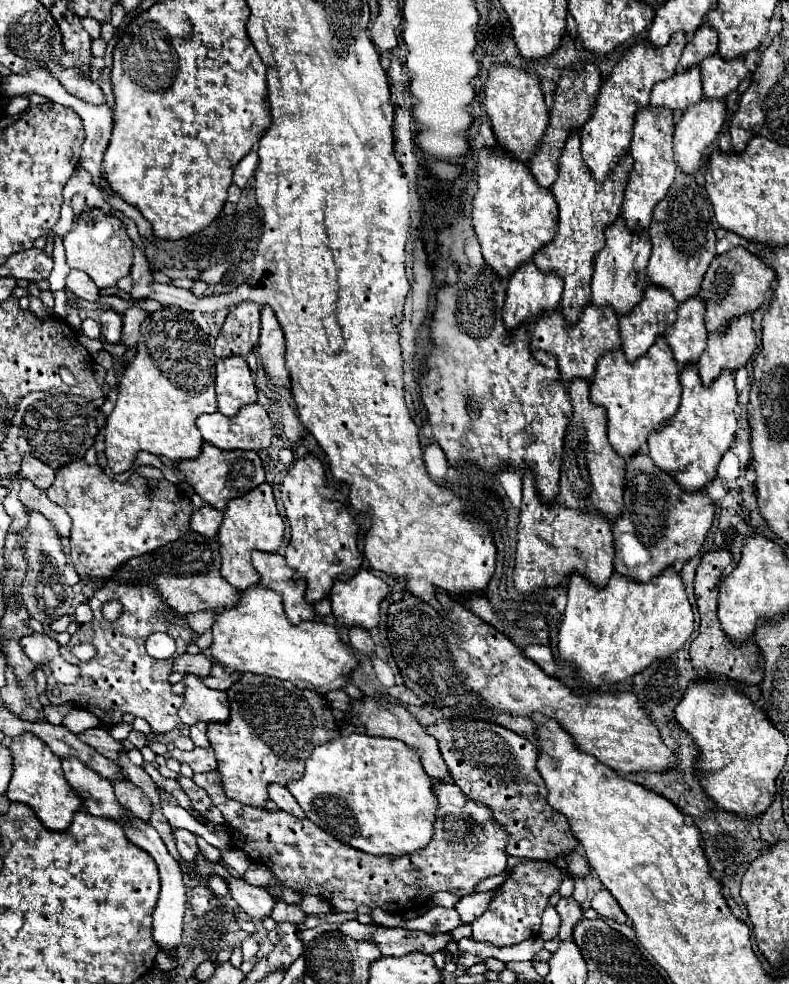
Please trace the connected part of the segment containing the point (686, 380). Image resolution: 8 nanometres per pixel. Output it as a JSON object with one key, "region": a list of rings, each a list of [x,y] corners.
{"region":[[[696,366],[682,368],[680,384],[682,402],[678,406],[678,412],[672,416],[670,422],[664,422],[648,436],[648,446],[654,464],[662,470],[668,470],[682,488],[694,492],[702,490],[710,480],[716,478],[720,458],[732,446],[738,422],[734,414],[734,408],[738,404],[738,392],[732,372],[722,372],[722,376],[714,380],[714,384],[704,386]]]}

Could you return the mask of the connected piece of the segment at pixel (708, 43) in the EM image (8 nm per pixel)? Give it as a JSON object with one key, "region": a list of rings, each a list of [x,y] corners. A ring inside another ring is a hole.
{"region":[[[702,24],[702,28],[698,28],[698,32],[694,32],[694,36],[690,36],[690,40],[680,56],[680,66],[682,68],[696,66],[706,56],[714,54],[716,48],[718,48],[718,34],[714,32],[714,28],[710,28],[710,24]]]}

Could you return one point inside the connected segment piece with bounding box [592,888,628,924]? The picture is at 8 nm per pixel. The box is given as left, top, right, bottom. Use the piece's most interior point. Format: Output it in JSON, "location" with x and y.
{"location":[603,903]}

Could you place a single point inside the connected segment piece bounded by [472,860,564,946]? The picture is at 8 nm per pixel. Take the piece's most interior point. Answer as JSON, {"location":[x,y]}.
{"location":[514,915]}

